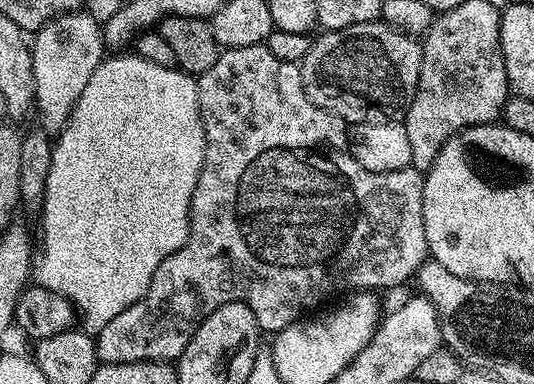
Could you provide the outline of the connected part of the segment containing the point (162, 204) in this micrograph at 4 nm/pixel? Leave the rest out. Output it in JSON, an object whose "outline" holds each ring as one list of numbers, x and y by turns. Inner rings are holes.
{"outline":[[114,53,111,57,103,58,102,64,92,73,92,77,88,81,88,85,84,85,84,93,80,93,80,101,76,101,76,105,72,109,72,113,68,117,66,127,63,131,58,132,53,140,51,149,51,165,47,177,47,187,44,189,42,206,40,214,42,214,42,248,37,248,36,258,32,263,32,279,37,286,60,293,73,305,75,312,80,316,80,323,87,332,97,333,104,329,104,325,108,325,108,321,112,321,112,317,116,317,116,313,124,313,124,309,128,309,136,301,140,301,148,293,148,285,152,285,152,277,156,273,156,269,160,269,160,261,164,261,172,253,176,253,176,249,182,247,182,240,190,236,190,202,192,201,192,193,196,189,196,181,202,172,202,164,206,161,206,134,204,133,204,125,200,117,200,105,198,104,198,85,195,76,186,74,185,71,177,66,165,67,153,61,145,60,144,57,135,53,122,55,126,53]]}

